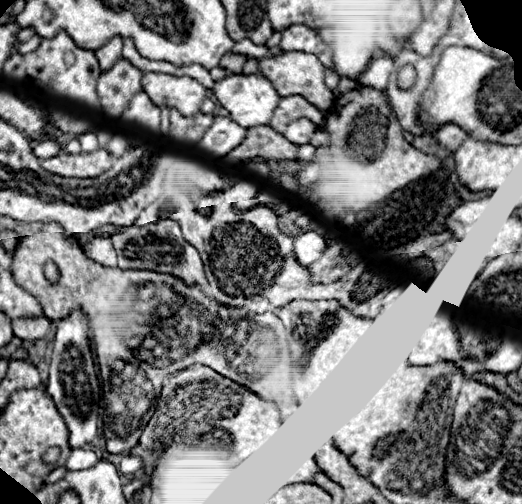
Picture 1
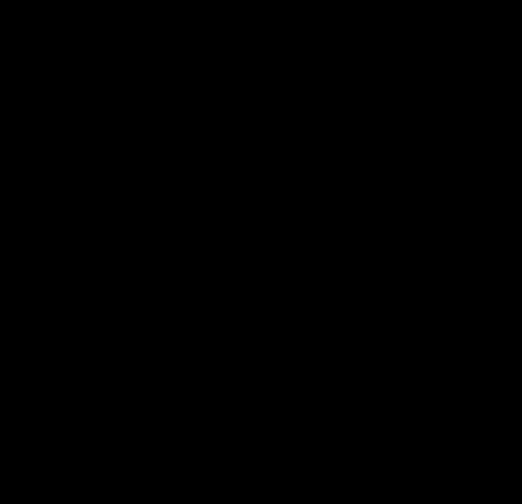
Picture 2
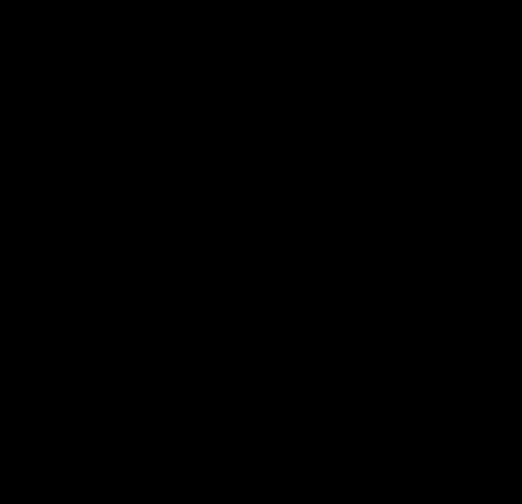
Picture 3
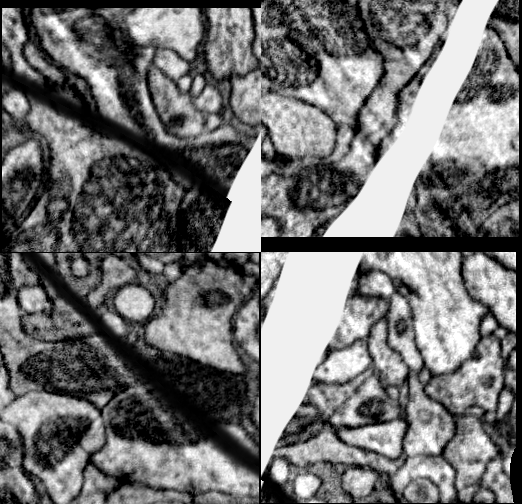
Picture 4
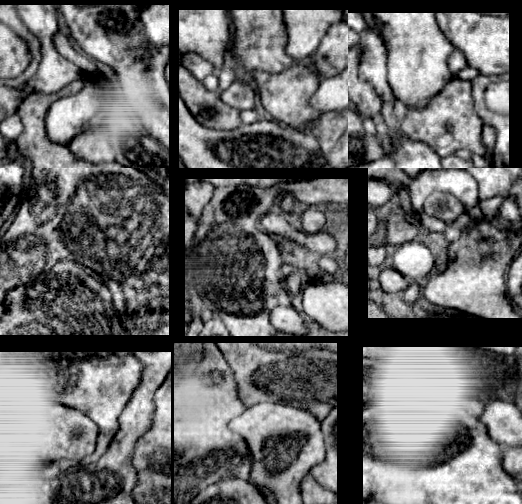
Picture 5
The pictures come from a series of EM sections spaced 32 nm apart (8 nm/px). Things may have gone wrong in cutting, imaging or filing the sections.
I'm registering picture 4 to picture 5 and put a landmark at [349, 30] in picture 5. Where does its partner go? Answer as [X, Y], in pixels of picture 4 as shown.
[379, 295]

